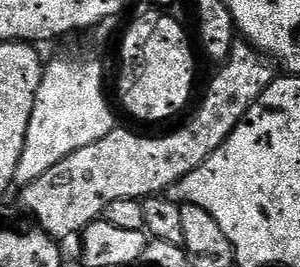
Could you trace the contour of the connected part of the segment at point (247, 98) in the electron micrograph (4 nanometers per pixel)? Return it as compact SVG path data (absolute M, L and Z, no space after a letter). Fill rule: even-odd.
M249 42L235 43L229 60L219 68L222 69L215 74L198 113L187 122L186 128L171 136L137 136L122 126L115 127L104 138L92 142L92 146L80 146L80 150L56 162L52 170L25 185L21 191L22 204L31 212L27 213L53 240L65 242L69 236L81 234L120 198L143 201L147 196L173 189L224 143L260 94L276 79L275 61Z

